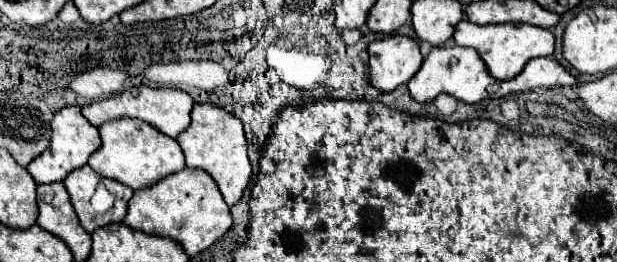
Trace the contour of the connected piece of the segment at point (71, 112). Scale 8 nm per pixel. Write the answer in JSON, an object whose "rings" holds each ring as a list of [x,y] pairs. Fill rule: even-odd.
{"rings":[[[64,107],[52,119],[52,139],[50,147],[28,163],[28,173],[36,183],[54,183],[64,181],[66,175],[82,165],[86,165],[88,157],[100,147],[100,135],[94,125],[90,125],[84,115],[80,115],[80,107]]]}

